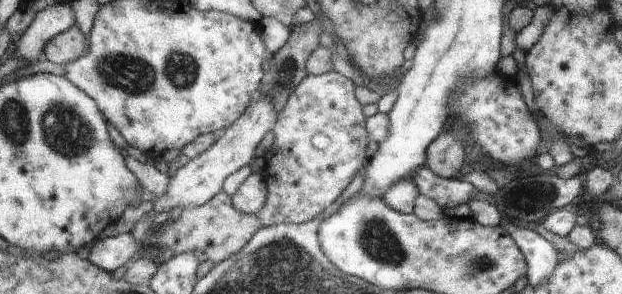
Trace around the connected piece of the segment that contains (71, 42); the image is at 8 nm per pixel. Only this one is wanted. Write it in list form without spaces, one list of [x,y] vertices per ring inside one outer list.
[[[78,23],[57,35],[46,47],[45,57],[58,65],[67,66],[88,53],[88,35]]]

